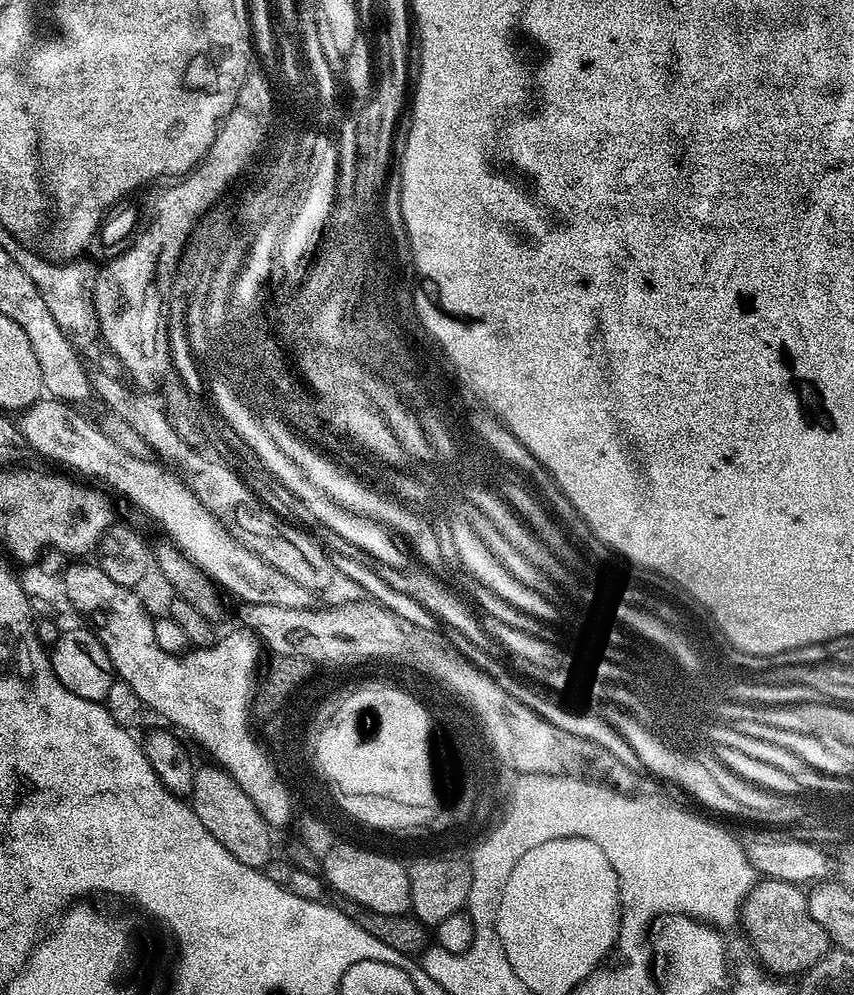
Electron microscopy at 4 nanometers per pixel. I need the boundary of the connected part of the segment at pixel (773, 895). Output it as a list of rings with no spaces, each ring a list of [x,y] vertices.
[[[761,879],[744,899],[742,918],[747,937],[760,963],[783,977],[788,978],[791,972],[807,972],[830,950],[826,930],[822,930],[822,926],[810,918],[808,892],[799,884]]]

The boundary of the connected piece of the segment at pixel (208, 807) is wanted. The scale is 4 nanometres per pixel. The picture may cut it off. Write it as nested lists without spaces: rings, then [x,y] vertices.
[[[211,766],[212,768],[197,767],[194,774],[194,790],[190,797],[192,809],[202,818],[202,826],[238,858],[251,868],[264,870],[268,861],[274,856],[272,851],[273,829],[262,818],[258,806],[250,802],[246,790],[234,782],[234,778],[229,772],[224,771],[220,766]]]

